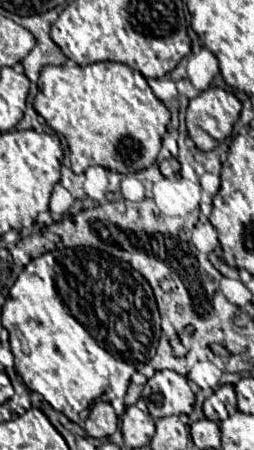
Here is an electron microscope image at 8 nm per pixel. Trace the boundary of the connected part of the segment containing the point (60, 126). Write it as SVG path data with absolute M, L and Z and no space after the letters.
M101 61L91 65L45 65L39 73L35 111L65 137L70 151L71 170L84 173L93 161L119 173L135 173L155 163L161 137L169 123L169 109L153 95L145 77L135 69Z

